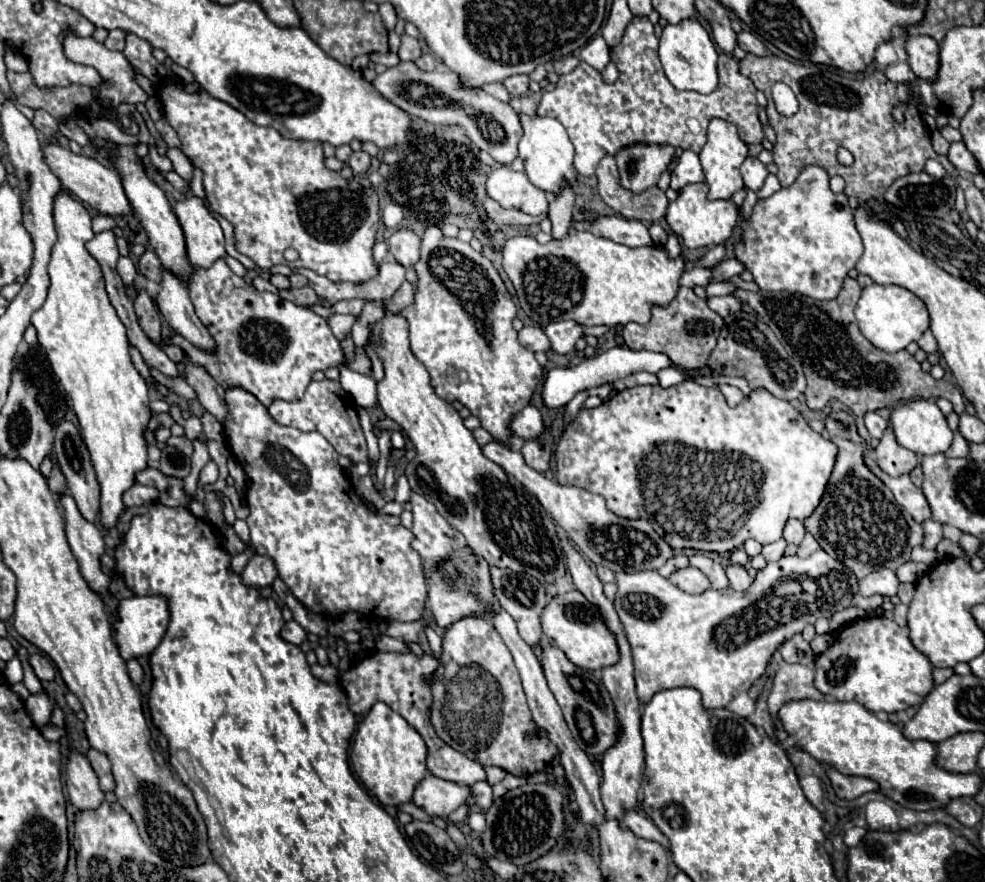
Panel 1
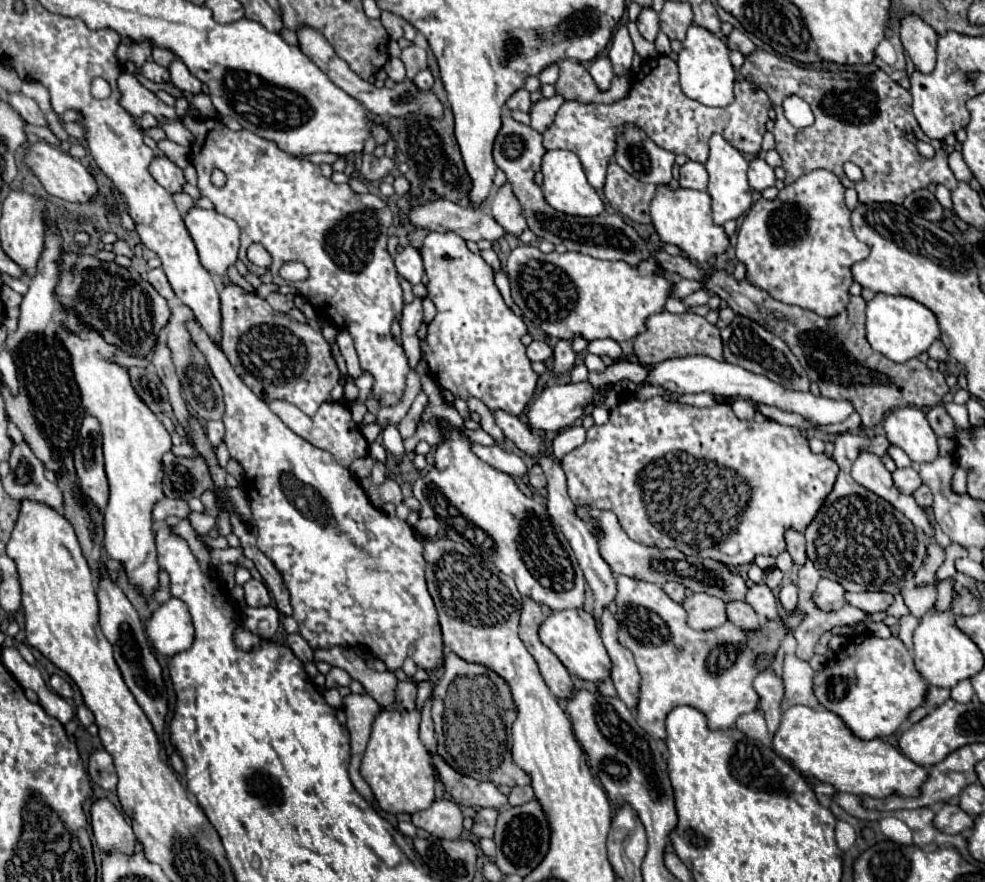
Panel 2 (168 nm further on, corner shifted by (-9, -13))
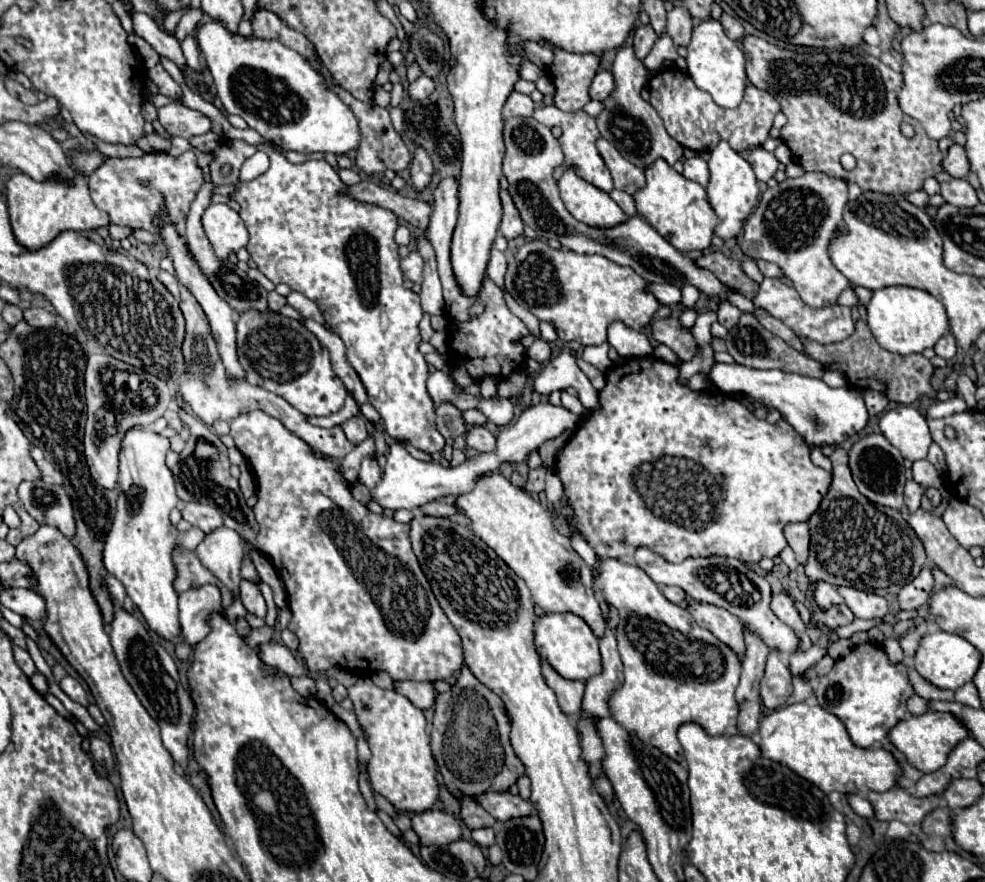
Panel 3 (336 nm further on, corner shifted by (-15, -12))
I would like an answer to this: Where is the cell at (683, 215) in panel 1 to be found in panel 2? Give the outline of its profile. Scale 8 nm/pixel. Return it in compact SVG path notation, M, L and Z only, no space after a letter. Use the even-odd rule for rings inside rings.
M658 185L656 195L650 203L650 217L652 225L658 233L658 237L664 243L678 245L688 259L692 261L708 261L710 257L724 253L730 245L724 227L714 225L712 221L712 209L710 209L710 195L704 191L694 191L694 189L672 189L670 185Z

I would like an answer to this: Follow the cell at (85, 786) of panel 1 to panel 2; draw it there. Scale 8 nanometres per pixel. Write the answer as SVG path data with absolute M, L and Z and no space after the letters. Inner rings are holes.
M108 799L96 801L92 805L90 817L92 817L92 831L96 843L104 853L118 851L124 855L134 855L136 835Z

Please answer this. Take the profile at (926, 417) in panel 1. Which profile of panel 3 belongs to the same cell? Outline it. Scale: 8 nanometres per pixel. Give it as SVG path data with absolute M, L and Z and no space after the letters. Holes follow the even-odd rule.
M900 404L884 412L884 416L880 418L880 430L904 458L912 462L926 458L932 436L926 418L916 408Z

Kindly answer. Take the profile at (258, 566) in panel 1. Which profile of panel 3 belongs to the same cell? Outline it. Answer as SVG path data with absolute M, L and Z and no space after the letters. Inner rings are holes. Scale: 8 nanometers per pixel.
M242 580L240 582L240 594L242 594L242 604L246 606L248 612L256 614L258 618L266 616L266 602L262 592L258 590L258 586L250 580Z

